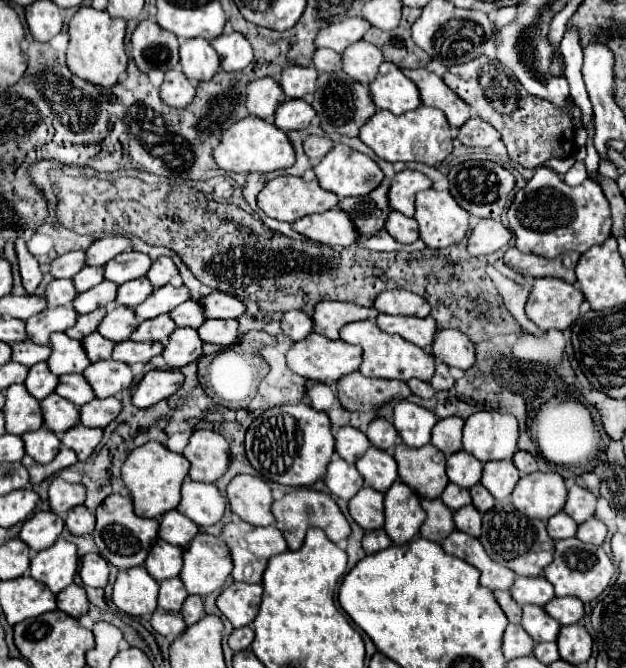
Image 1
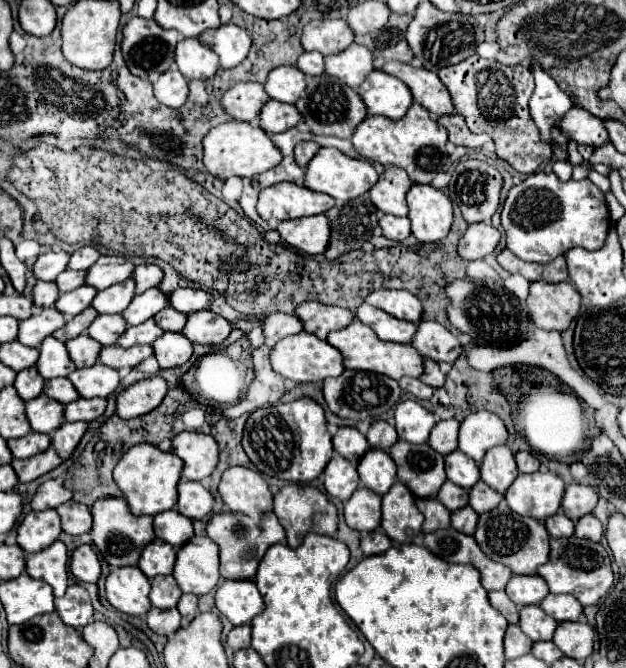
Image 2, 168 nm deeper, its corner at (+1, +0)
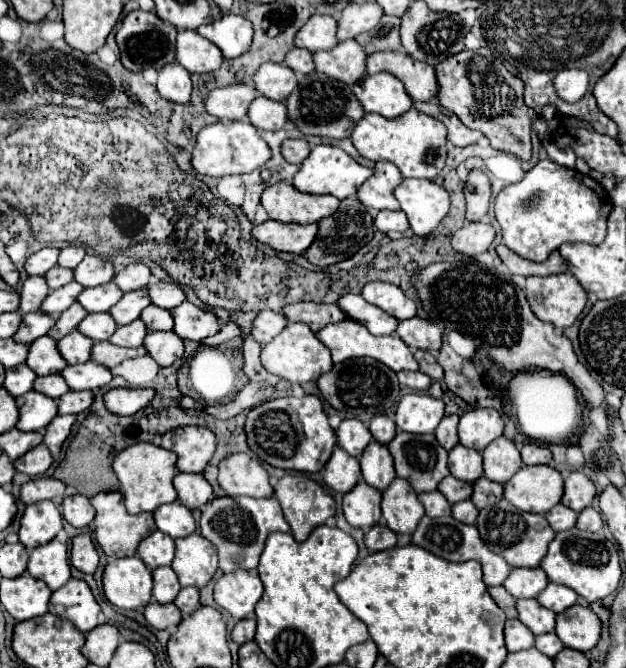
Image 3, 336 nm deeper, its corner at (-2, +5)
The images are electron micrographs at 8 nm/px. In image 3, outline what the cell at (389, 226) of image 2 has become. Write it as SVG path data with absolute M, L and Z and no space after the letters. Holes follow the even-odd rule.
M378 211L374 215L374 225L382 233L390 233L390 231L402 233L408 229L408 219L406 219L404 211Z

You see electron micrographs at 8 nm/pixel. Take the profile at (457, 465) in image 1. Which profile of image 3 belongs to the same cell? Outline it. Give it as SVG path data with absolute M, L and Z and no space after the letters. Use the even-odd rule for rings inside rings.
M456 445L450 451L450 473L456 479L474 483L483 475L483 459L478 451L472 451L464 445Z

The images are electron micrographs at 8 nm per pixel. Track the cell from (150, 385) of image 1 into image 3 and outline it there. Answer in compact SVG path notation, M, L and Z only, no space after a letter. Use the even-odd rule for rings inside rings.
M120 387L120 389L110 389L104 395L104 405L110 413L134 415L136 411L146 407L152 397L154 397L152 389L124 389L124 387Z

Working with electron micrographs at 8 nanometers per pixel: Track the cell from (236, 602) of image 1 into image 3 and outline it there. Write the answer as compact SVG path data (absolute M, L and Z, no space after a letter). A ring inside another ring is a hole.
M232 571L224 573L214 585L216 603L234 619L254 617L254 607L262 597L262 581L256 573Z

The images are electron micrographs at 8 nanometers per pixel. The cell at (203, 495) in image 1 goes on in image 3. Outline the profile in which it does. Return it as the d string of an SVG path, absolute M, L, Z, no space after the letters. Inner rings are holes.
M178 473L174 477L174 487L178 491L178 501L188 509L200 509L212 499L212 487L204 475Z

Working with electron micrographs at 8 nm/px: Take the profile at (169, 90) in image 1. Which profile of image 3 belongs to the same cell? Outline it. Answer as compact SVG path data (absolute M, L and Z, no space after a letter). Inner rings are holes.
M176 61L170 65L164 65L162 71L158 73L158 93L174 103L188 103L192 83L190 83L190 73L184 71Z

